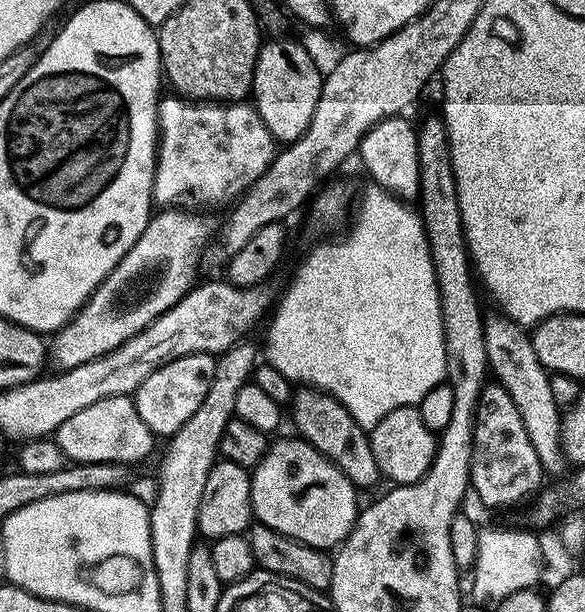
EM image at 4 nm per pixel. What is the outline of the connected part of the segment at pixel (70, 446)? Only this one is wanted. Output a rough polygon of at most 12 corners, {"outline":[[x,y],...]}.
{"outline":[[129,396],[103,398],[57,427],[70,461],[133,466],[155,434]]}

